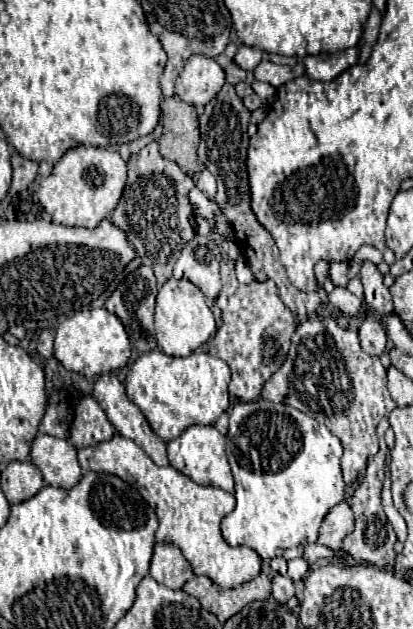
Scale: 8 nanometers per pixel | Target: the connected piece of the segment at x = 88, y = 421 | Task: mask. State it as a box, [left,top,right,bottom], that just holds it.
[71,395,115,449]

